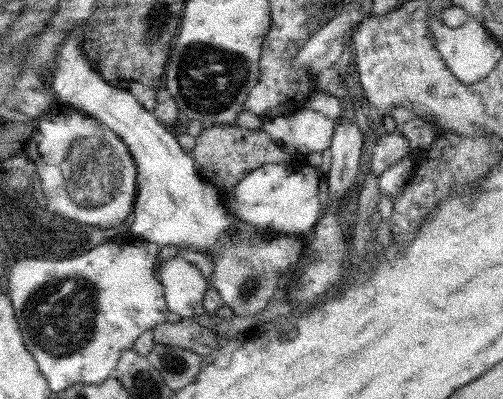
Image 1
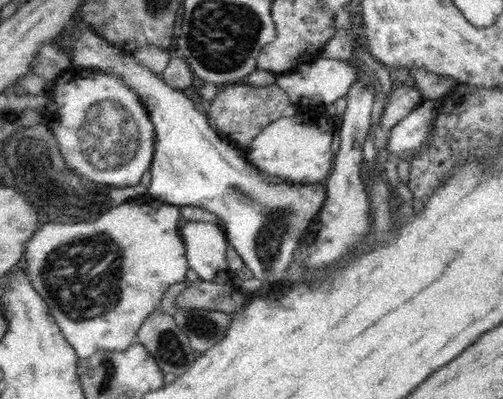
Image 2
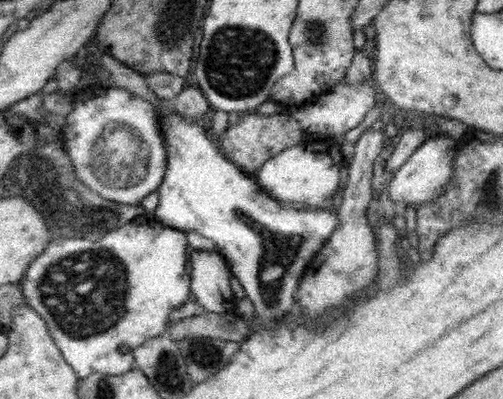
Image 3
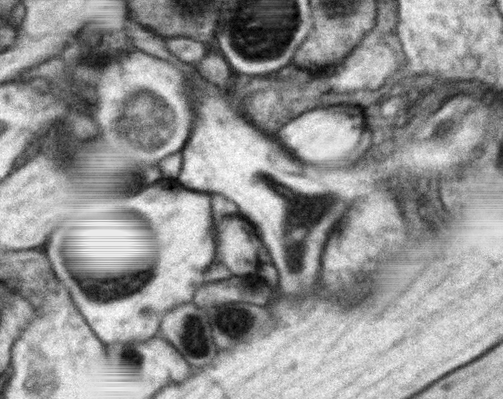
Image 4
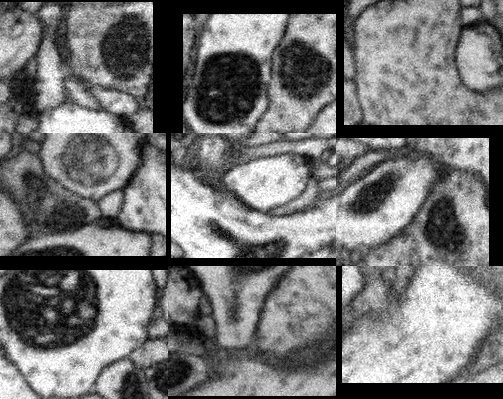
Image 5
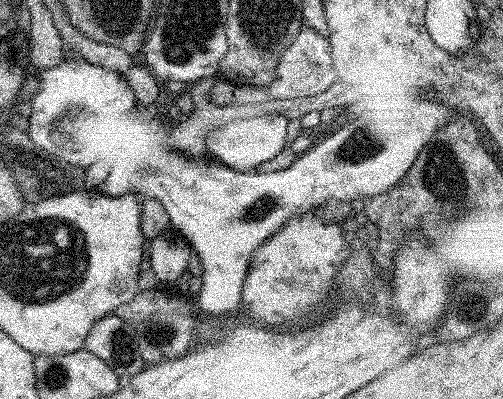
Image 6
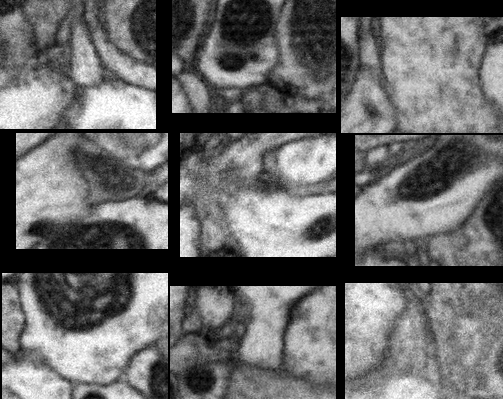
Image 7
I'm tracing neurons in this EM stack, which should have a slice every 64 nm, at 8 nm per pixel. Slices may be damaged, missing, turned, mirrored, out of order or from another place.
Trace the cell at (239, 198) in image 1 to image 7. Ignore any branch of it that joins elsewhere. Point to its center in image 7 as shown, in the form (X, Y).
(304, 162)

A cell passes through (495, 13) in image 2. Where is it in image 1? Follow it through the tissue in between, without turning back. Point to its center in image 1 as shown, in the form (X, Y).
(472, 51)

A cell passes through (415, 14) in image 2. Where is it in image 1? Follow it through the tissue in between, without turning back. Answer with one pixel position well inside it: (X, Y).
(398, 63)

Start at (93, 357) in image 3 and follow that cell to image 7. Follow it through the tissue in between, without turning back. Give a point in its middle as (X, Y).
(89, 306)

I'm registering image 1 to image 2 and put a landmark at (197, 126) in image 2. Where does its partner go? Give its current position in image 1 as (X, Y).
(183, 168)

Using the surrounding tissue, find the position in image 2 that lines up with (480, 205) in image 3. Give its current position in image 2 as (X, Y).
(474, 163)

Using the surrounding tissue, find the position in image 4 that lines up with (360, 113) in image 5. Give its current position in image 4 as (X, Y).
(407, 63)

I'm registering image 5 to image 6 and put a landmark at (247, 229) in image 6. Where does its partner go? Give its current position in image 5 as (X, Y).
(263, 273)

